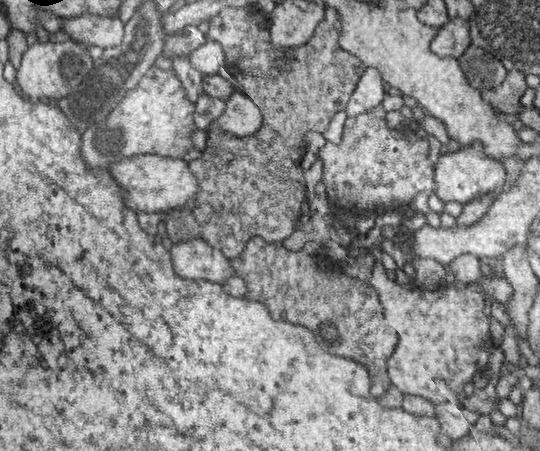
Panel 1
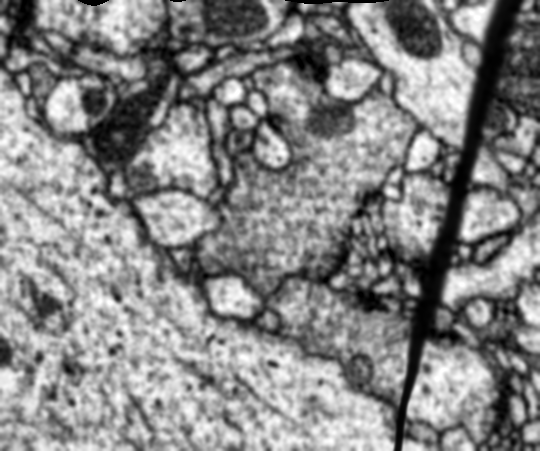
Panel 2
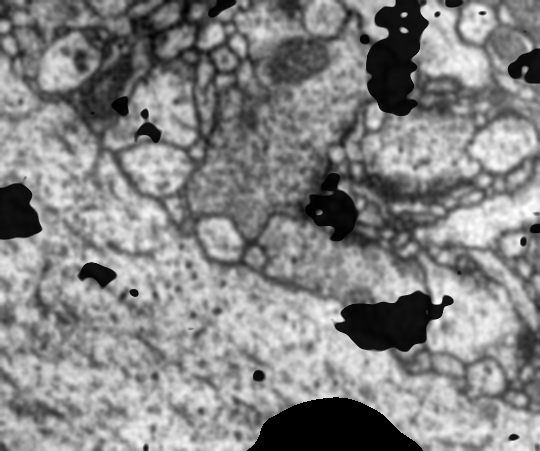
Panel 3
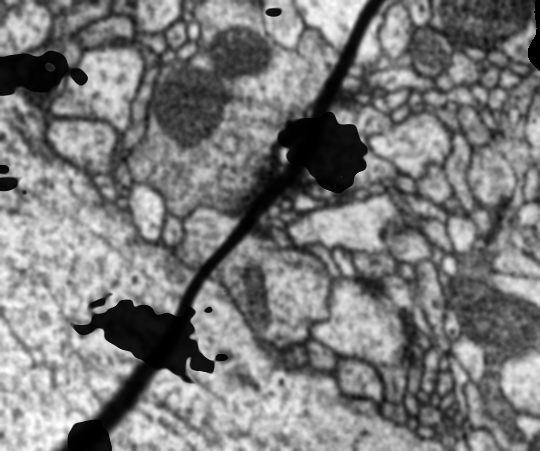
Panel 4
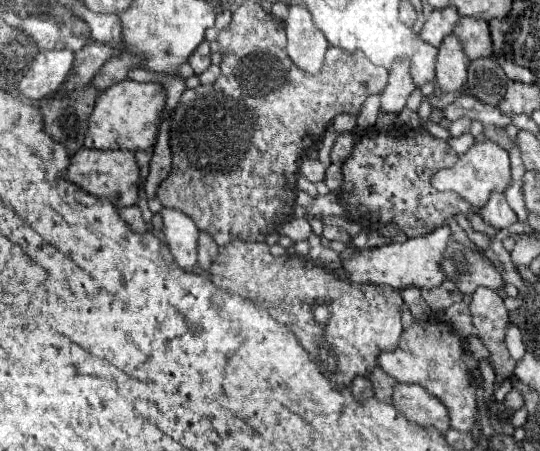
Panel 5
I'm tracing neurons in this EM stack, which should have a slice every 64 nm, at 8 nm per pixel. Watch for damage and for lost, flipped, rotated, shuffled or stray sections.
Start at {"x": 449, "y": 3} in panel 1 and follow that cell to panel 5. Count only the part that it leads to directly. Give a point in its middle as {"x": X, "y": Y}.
{"x": 475, "y": 38}

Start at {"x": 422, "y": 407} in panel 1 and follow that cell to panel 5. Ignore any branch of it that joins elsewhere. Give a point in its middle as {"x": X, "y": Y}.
{"x": 383, "y": 385}

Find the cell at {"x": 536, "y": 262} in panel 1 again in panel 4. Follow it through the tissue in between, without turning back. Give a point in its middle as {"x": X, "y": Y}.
{"x": 512, "y": 262}

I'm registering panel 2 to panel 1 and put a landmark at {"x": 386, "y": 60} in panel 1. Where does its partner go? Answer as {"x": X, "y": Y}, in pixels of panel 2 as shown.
{"x": 446, "y": 117}

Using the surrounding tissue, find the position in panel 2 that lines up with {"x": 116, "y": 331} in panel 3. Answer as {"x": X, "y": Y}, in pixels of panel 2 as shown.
{"x": 112, "y": 378}

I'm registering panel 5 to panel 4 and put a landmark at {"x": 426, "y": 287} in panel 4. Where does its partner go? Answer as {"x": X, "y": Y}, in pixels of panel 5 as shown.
{"x": 491, "y": 312}

